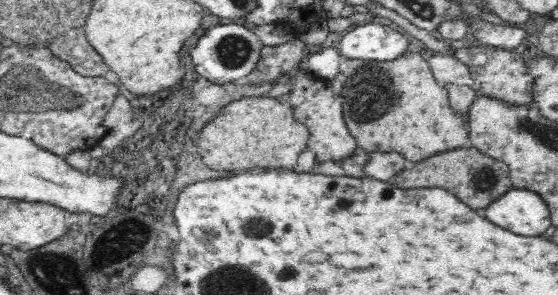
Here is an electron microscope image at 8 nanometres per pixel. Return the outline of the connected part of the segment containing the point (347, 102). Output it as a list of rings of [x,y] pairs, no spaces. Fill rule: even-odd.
[[[406,52],[390,62],[343,59],[330,82],[333,93],[343,99],[343,117],[359,150],[389,153],[397,151],[414,164],[447,149],[468,145],[468,126],[465,116],[457,115],[449,105],[449,93],[435,81],[427,60],[419,52]]]

